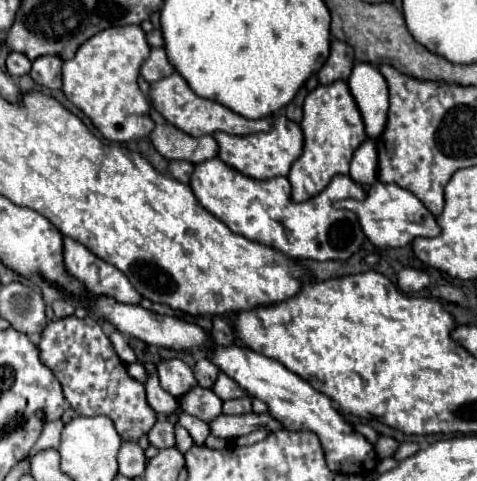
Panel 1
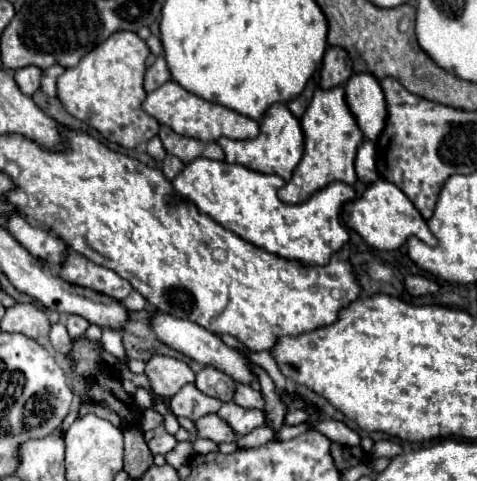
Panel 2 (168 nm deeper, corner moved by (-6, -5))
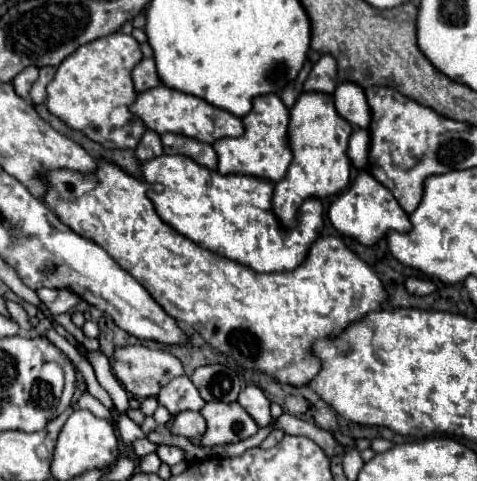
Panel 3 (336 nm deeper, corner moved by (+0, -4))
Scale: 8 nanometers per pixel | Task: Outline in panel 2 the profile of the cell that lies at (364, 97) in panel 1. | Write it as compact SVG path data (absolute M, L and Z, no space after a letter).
M354 73L346 83L346 99L364 137L376 141L384 129L388 111L380 81L370 73Z

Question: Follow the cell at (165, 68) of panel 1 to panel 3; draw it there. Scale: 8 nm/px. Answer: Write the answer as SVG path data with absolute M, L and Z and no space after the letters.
M142 58L136 68L132 70L132 80L134 80L134 90L144 92L154 86L160 86L160 78L156 74L156 64L154 58Z

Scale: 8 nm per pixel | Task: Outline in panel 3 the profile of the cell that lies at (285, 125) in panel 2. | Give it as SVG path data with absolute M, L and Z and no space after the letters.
M264 94L254 98L252 110L242 118L242 122L244 134L240 138L222 138L212 144L218 154L218 172L280 182L292 162L288 150L288 108L282 104L278 94Z

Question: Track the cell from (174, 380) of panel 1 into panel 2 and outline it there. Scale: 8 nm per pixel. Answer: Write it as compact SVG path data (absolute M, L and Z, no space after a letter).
M154 355L146 363L146 375L150 377L152 393L162 399L170 399L184 385L194 383L194 371L184 361L166 355Z

